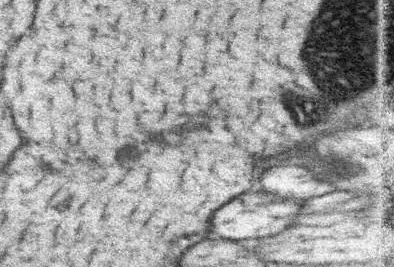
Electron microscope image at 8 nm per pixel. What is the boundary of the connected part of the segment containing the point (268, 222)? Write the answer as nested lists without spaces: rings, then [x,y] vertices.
[[[240,194],[214,212],[210,232],[220,238],[228,238],[228,240],[270,236],[270,234],[278,234],[284,228],[288,228],[290,218],[296,216],[298,210],[300,210],[300,204],[290,198],[284,200],[284,198],[270,196],[270,194]]]

